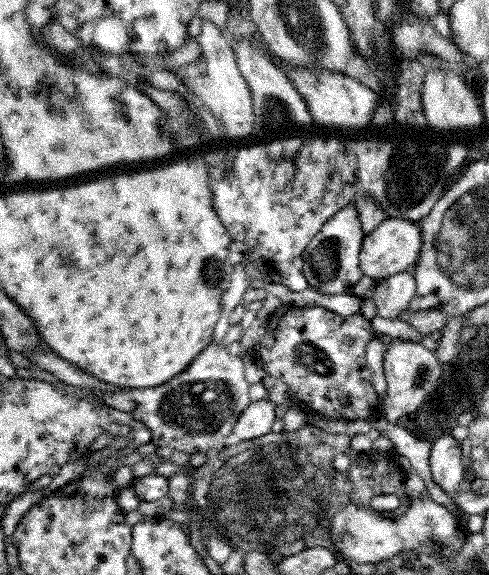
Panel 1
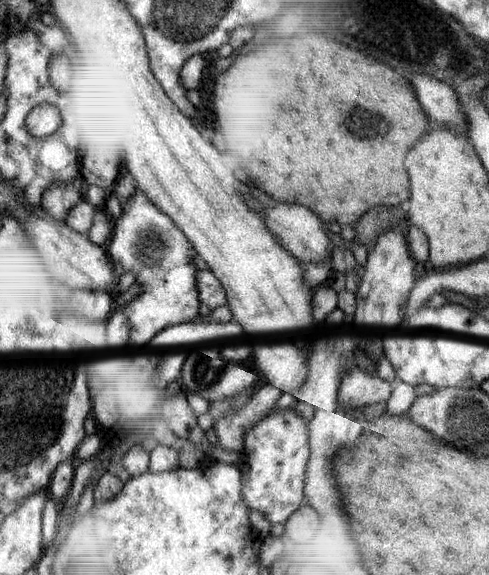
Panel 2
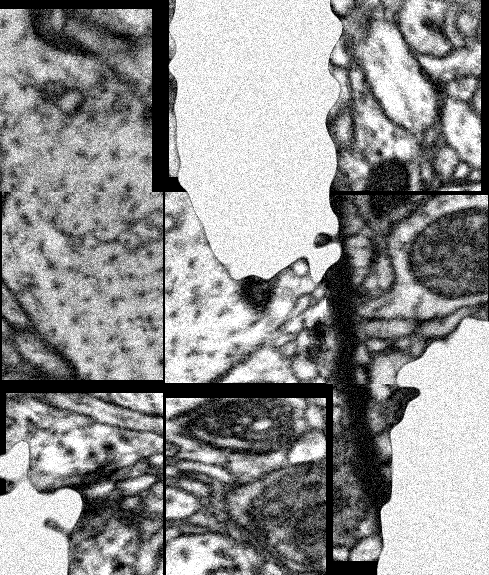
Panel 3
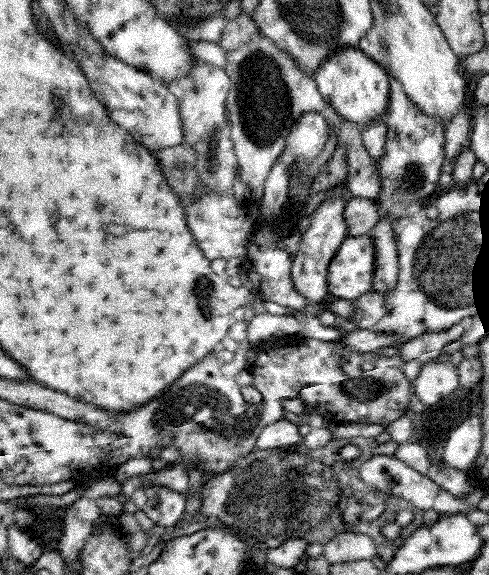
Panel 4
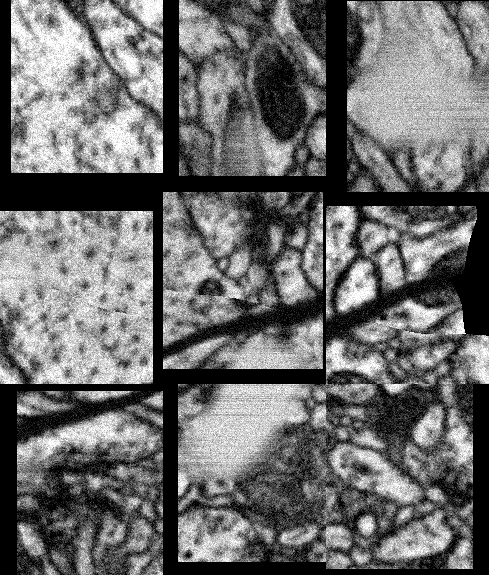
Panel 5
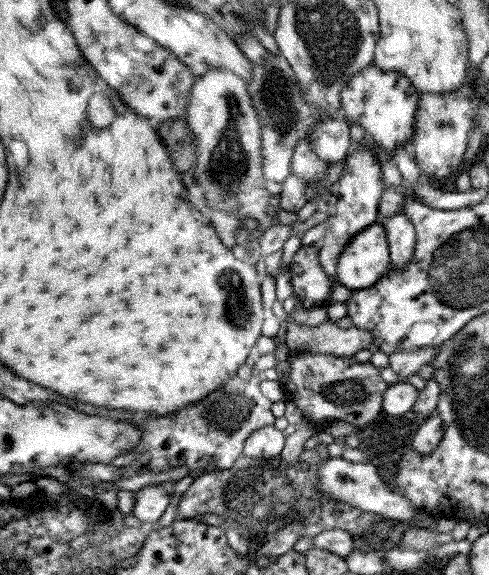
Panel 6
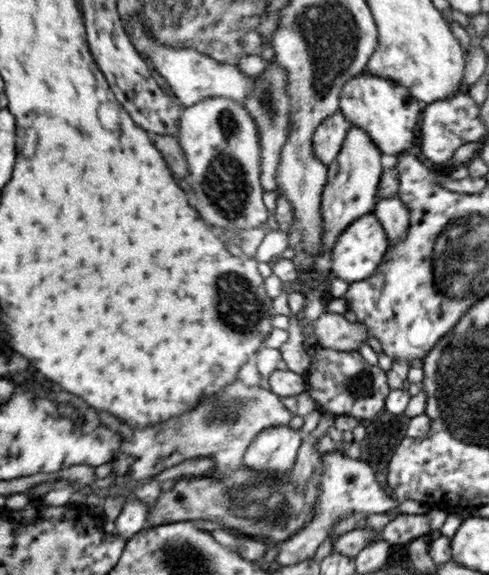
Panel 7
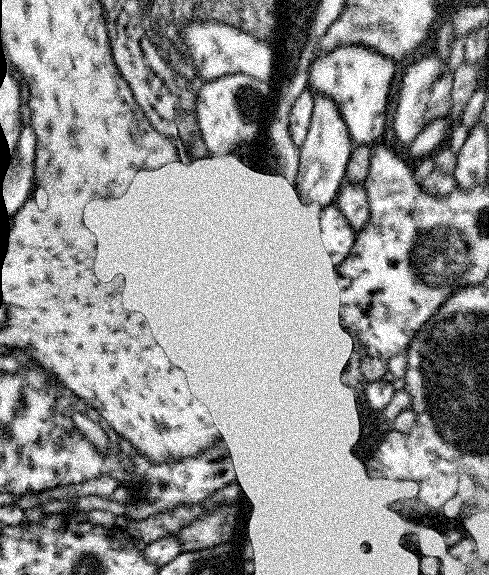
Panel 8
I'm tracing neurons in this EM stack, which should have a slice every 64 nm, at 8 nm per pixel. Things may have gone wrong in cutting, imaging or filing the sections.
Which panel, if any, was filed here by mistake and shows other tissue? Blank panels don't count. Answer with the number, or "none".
2

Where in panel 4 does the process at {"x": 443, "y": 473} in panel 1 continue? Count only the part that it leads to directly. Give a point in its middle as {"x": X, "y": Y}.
{"x": 462, "y": 448}

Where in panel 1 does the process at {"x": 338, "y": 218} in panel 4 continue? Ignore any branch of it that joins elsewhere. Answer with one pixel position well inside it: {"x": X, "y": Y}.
{"x": 332, "y": 264}

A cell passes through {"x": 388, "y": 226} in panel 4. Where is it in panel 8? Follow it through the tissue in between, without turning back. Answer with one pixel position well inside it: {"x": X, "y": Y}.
{"x": 353, "y": 199}

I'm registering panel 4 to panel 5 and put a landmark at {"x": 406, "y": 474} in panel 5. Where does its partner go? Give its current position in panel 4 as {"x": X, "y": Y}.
{"x": 435, "y": 483}

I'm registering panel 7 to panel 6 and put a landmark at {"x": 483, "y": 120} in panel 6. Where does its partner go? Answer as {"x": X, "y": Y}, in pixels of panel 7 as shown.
{"x": 482, "y": 123}

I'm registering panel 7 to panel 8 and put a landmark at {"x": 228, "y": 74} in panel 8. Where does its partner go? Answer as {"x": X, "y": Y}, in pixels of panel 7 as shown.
{"x": 209, "y": 101}

